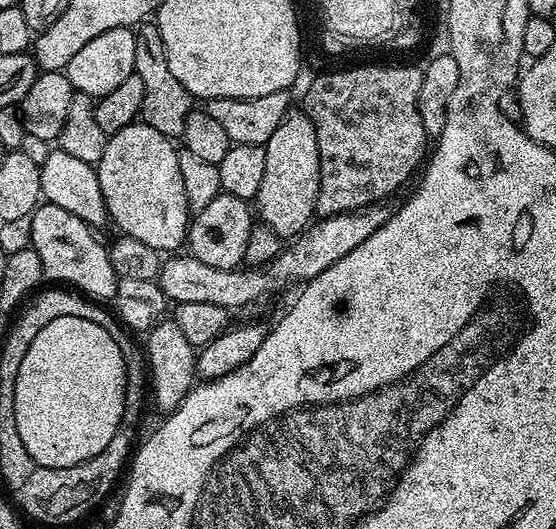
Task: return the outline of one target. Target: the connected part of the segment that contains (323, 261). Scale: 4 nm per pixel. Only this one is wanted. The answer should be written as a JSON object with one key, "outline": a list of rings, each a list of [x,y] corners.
{"outline":[[[371,205],[361,207],[358,211],[346,211],[342,215],[319,218],[297,236],[296,242],[290,245],[295,247],[287,246],[263,268],[246,267],[233,271],[212,269],[212,265],[204,265],[204,261],[192,254],[178,253],[161,264],[156,282],[167,300],[175,304],[205,301],[208,305],[220,305],[227,309],[246,307],[249,303],[264,298],[269,291],[278,291],[289,283],[305,284],[317,275],[322,276],[332,265],[336,265],[336,261],[340,261],[340,257],[352,253],[356,245],[364,245],[364,241],[368,241],[368,237],[372,237],[376,229],[380,229],[390,220],[391,214],[391,208],[386,208],[386,205]]]}

